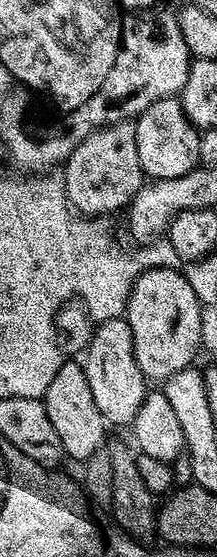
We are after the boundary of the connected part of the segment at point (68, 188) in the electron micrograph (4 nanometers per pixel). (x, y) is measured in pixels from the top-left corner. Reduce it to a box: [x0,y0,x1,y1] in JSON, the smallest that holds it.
[63,121,143,216]

